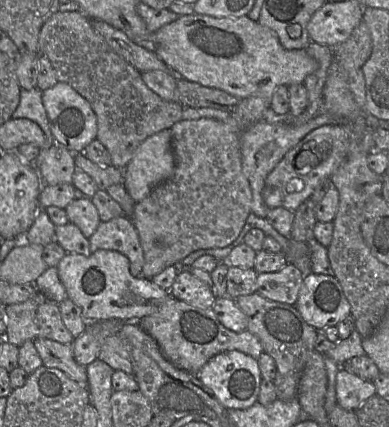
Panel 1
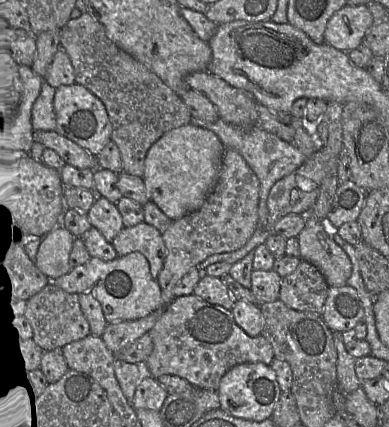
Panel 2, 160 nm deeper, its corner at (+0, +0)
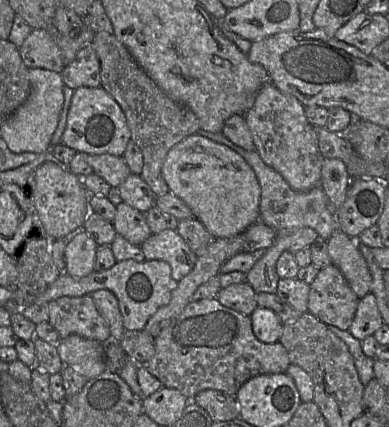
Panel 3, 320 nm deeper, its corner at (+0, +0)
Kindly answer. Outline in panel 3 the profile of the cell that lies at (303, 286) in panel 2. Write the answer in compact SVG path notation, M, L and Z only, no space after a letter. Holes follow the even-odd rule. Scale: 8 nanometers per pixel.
M335 266L321 268L310 284L307 312L326 325L349 330L360 298Z

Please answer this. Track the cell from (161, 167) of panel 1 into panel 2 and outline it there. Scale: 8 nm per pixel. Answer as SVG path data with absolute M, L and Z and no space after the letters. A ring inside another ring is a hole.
M183 125L165 133L148 150L142 177L150 201L170 219L177 220L198 210L214 188L225 146L213 132Z

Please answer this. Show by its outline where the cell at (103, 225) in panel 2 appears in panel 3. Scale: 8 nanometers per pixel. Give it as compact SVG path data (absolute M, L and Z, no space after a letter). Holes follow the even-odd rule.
M123 202L116 205L112 225L118 235L139 246L153 234L147 224L145 213Z

